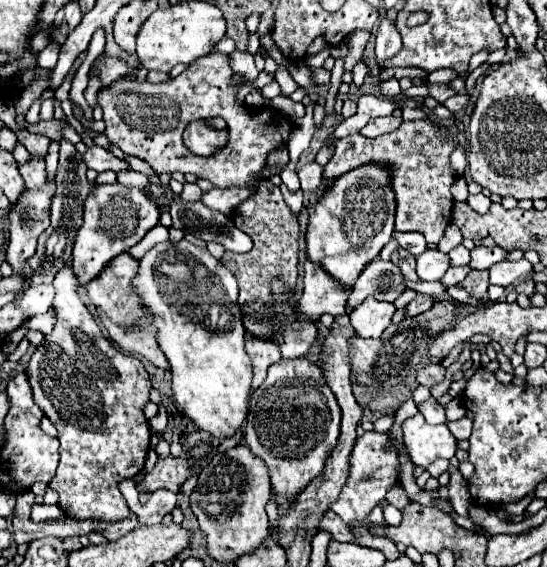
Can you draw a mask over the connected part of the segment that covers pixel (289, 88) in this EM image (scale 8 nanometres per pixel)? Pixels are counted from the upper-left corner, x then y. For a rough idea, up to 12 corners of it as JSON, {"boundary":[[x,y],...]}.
{"boundary":[[279,66],[275,80],[281,86],[281,94],[289,96],[299,88],[287,74],[285,66]]}

